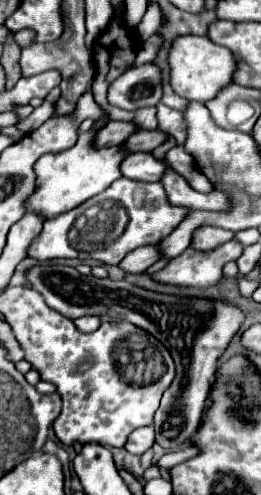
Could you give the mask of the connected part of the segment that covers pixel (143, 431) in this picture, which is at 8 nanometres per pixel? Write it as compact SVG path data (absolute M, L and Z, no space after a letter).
M147 425L147 427L139 427L139 429L135 429L135 431L129 435L129 441L127 441L125 449L127 449L129 453L141 455L141 453L145 453L145 451L147 451L147 449L154 443L154 428L151 427L151 425Z

